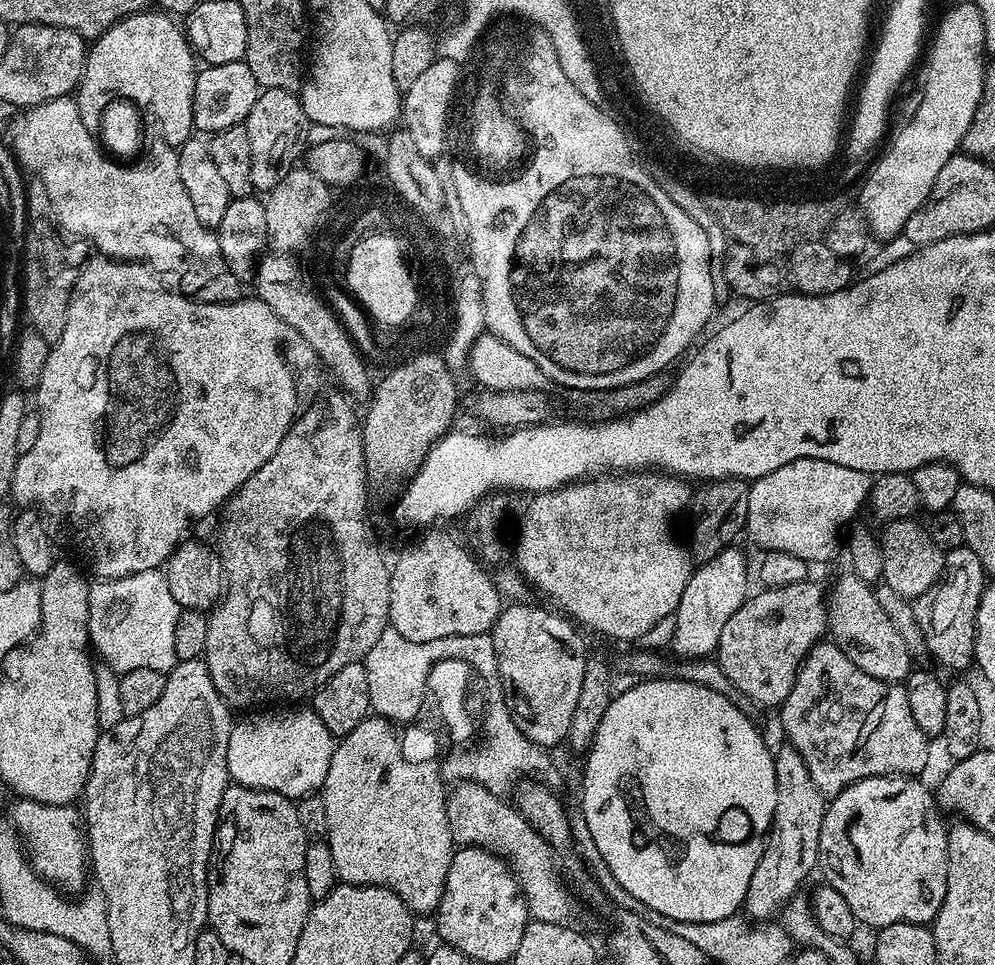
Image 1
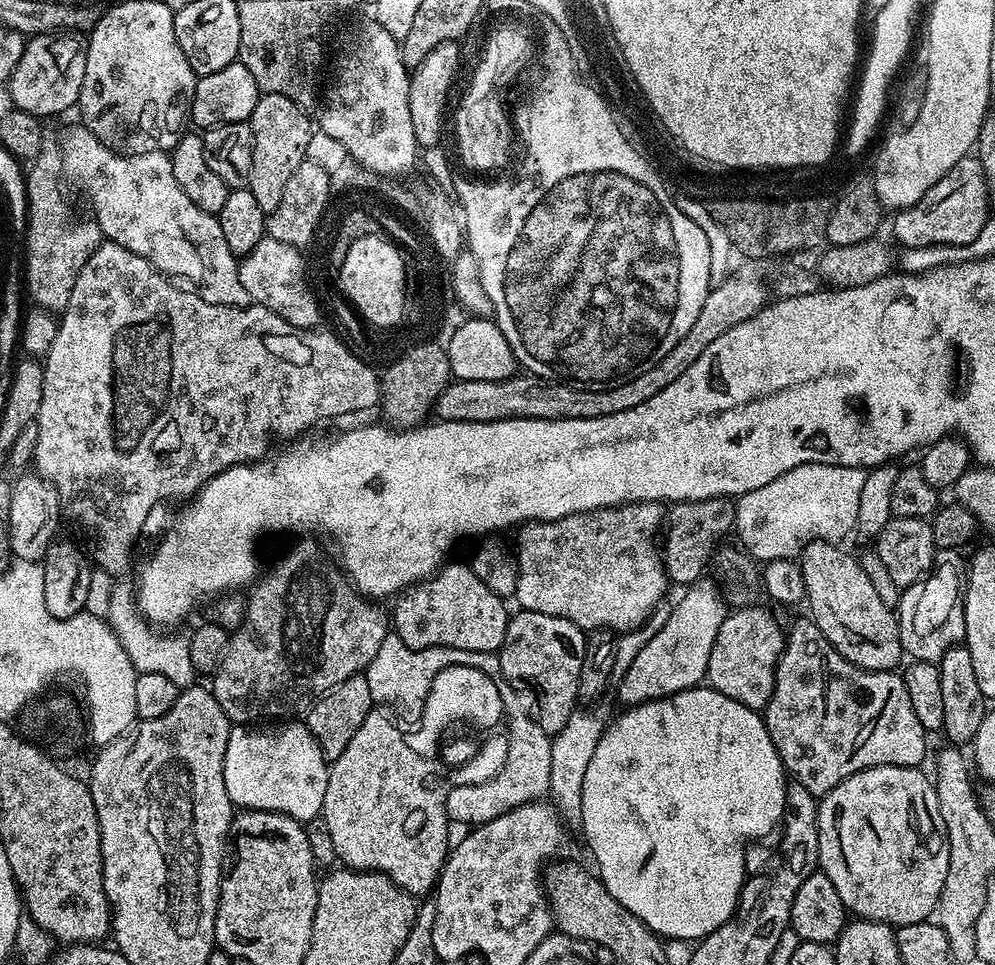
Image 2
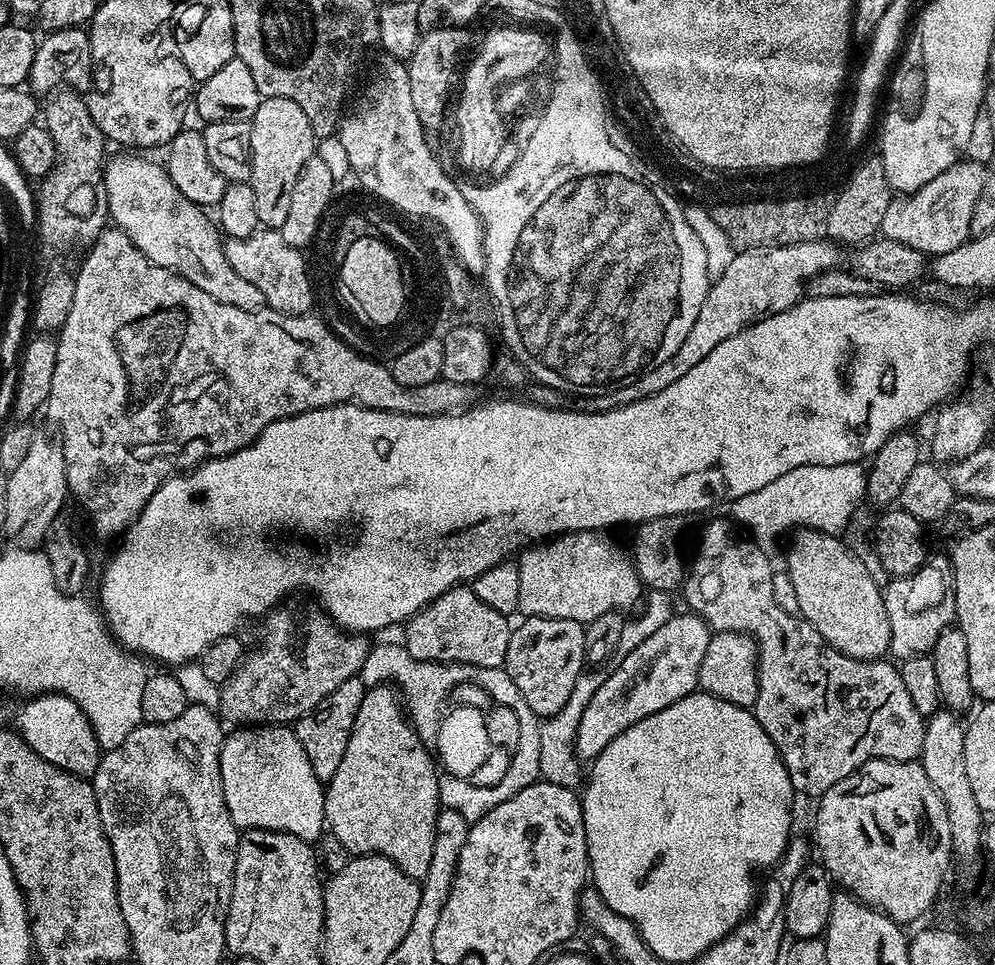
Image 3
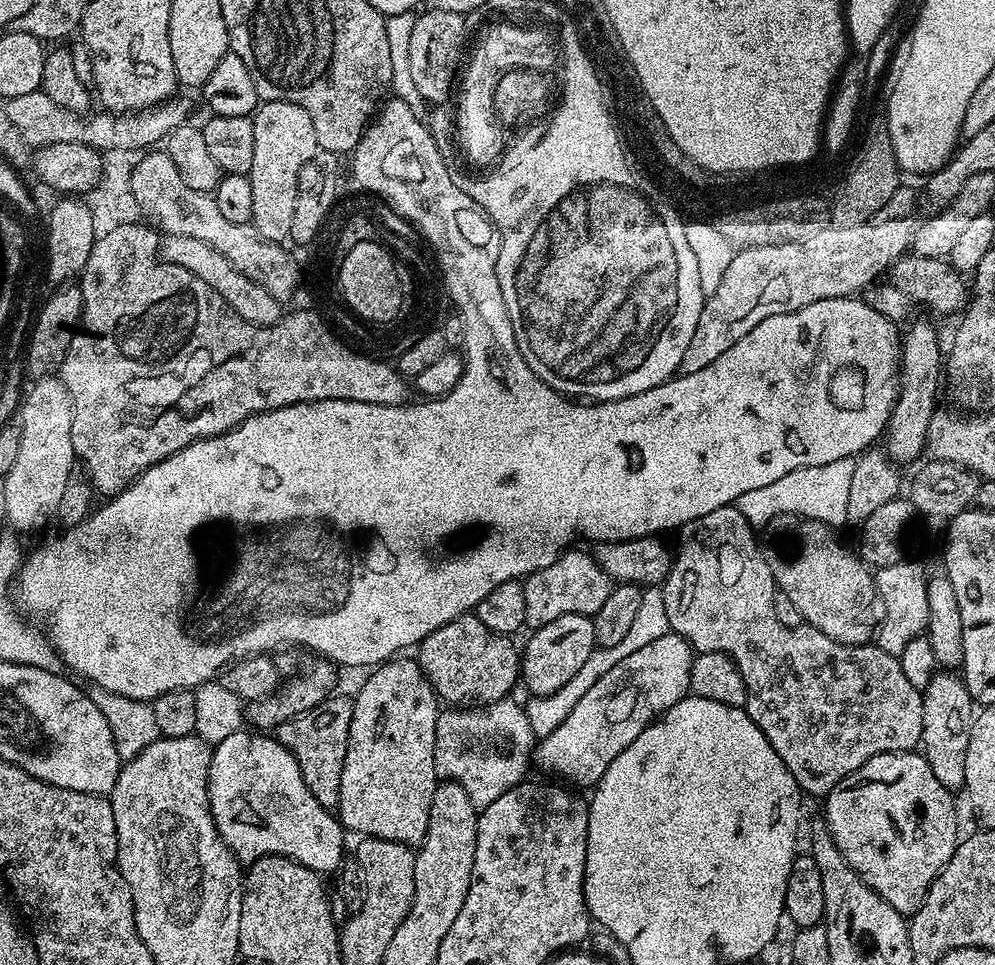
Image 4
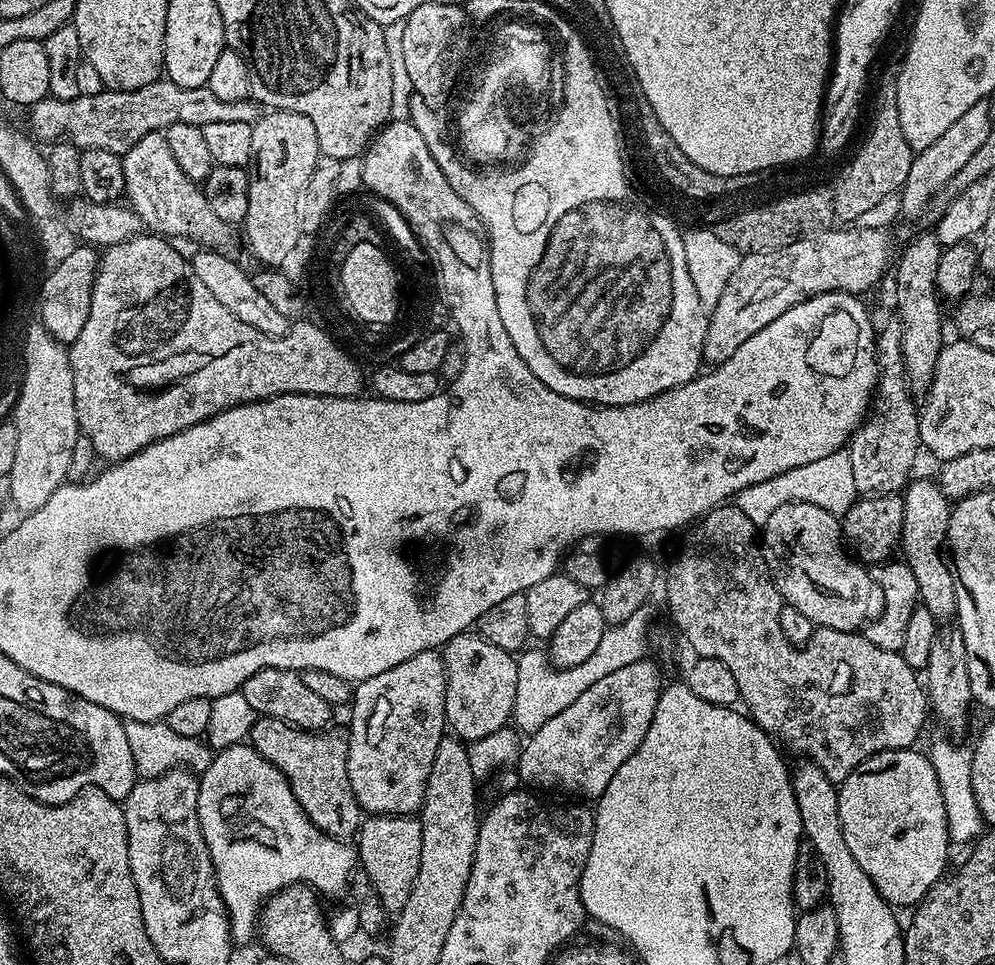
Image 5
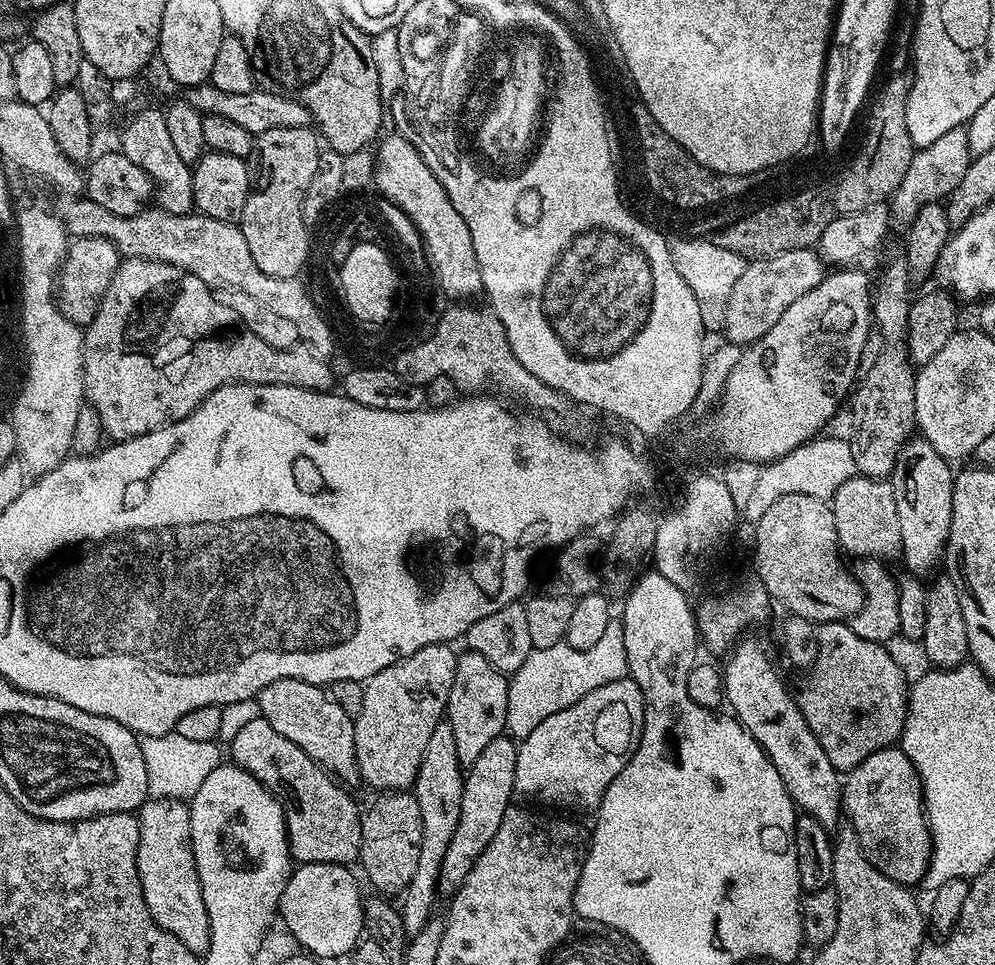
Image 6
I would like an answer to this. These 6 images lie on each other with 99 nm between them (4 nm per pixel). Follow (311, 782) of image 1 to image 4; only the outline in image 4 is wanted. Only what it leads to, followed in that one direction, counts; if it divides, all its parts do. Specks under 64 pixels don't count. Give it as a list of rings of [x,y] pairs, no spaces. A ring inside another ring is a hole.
[[[241,730],[214,745],[212,748],[212,761],[210,762],[210,778],[208,779],[208,797],[210,798],[212,817],[216,823],[218,834],[228,843],[229,850],[234,853],[241,865],[247,866],[254,860],[261,860],[263,856],[288,856],[291,860],[296,860],[302,866],[314,870],[317,874],[325,874],[324,872],[335,873],[344,863],[346,857],[346,851],[344,851],[346,829],[344,825],[329,809],[320,805],[318,798],[314,798],[314,794],[310,794],[310,786],[306,786],[306,782],[302,778],[302,770],[294,758],[294,754],[290,754],[290,750],[286,746],[279,744],[275,735],[257,734],[252,730]]]

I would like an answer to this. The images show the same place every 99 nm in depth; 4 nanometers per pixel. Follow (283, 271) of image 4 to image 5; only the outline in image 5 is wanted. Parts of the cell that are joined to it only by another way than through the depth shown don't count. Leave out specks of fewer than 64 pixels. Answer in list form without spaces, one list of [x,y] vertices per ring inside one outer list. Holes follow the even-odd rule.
[[[151,132],[146,138],[138,138],[138,142],[123,153],[121,164],[125,176],[123,195],[149,233],[165,238],[185,236],[188,240],[201,240],[204,246],[222,246],[218,244],[231,242],[233,229],[214,214],[210,202],[206,202],[203,187],[182,174],[163,132]]]

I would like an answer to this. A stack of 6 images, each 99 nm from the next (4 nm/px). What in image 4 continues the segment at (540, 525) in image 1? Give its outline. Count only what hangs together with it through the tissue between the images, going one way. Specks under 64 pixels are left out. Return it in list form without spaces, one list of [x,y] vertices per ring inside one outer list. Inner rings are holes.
[[[565,550],[560,557],[550,566],[538,570],[533,576],[527,577],[523,581],[524,593],[526,594],[526,618],[525,625],[529,629],[535,630],[546,626],[546,622],[554,622],[554,618],[562,618],[562,614],[582,614],[593,617],[598,610],[602,610],[606,598],[610,598],[614,584],[608,576],[600,569],[595,555],[584,552],[572,552],[576,550]]]

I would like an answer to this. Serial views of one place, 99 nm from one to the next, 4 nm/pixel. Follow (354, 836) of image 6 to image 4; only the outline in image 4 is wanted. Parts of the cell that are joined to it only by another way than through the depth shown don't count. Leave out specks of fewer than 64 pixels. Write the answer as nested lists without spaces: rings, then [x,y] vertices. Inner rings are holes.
[[[333,694],[318,706],[298,714],[292,720],[282,722],[274,730],[276,741],[290,750],[302,770],[310,794],[318,798],[324,808],[335,809],[340,802],[342,786],[342,766],[346,762],[346,750],[350,738],[350,718],[352,717],[353,697]]]

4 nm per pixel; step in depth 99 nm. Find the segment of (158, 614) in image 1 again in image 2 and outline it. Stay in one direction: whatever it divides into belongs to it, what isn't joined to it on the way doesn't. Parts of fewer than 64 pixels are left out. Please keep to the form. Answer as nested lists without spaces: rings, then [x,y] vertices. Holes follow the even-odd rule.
[[[118,585],[110,594],[108,606],[104,610],[108,624],[130,654],[137,673],[166,674],[181,690],[195,685],[198,673],[190,661],[189,639],[184,636],[164,636],[144,618],[136,602],[135,591],[128,585]]]

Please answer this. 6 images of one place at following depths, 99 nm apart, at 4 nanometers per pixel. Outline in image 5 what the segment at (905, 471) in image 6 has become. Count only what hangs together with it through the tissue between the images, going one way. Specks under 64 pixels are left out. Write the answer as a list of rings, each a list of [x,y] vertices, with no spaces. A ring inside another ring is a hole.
[[[913,479],[904,489],[902,497],[904,509],[902,510],[902,530],[898,548],[901,553],[904,551],[903,563],[910,566],[910,570],[914,573],[914,579],[918,582],[920,587],[919,603],[922,607],[930,610],[930,614],[934,614],[934,618],[938,622],[951,621],[956,614],[956,579],[952,577],[952,570],[944,553],[948,538],[948,523],[952,513],[950,501],[947,496],[942,494],[939,483],[935,479]]]

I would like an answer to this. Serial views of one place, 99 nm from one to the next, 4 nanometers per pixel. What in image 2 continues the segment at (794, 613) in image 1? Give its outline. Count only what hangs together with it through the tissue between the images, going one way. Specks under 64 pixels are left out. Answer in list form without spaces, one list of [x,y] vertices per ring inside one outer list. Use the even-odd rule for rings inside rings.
[[[745,606],[729,611],[722,622],[722,630],[718,630],[718,638],[714,638],[714,650],[710,650],[707,683],[714,690],[726,694],[726,698],[734,698],[748,708],[763,710],[770,702],[774,682],[776,681],[776,661],[784,652],[786,639],[785,629],[761,606]]]

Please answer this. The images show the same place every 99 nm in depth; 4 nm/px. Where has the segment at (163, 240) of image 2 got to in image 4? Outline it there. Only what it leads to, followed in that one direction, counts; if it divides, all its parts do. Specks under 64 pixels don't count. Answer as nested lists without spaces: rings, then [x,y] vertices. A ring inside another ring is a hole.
[[[170,236],[163,241],[162,256],[167,263],[182,266],[202,278],[202,282],[206,282],[206,286],[217,292],[246,322],[270,328],[280,321],[281,301],[275,300],[269,292],[262,290],[262,286],[250,282],[250,278],[246,278],[233,264],[226,262],[226,258],[218,254],[218,250],[206,246],[206,242],[198,242],[198,238]]]

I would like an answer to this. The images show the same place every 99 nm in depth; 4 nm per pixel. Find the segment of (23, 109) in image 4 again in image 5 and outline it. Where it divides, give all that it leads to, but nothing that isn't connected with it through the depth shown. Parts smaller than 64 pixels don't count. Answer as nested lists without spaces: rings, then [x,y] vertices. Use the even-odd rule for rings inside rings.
[[[161,78],[154,82],[150,82],[150,86],[142,86],[138,90],[126,90],[125,92],[105,90],[98,94],[94,94],[93,96],[78,95],[75,96],[73,100],[58,100],[55,96],[48,95],[45,100],[39,100],[37,104],[31,105],[29,112],[32,112],[28,116],[28,124],[32,127],[30,132],[37,141],[45,142],[44,140],[48,140],[47,142],[60,142],[65,140],[67,143],[75,144],[76,147],[81,150],[88,148],[90,150],[106,150],[117,154],[123,154],[130,150],[130,146],[134,146],[134,142],[138,142],[138,138],[146,138],[146,134],[150,134],[151,132],[163,132],[164,129],[174,126],[178,122],[190,122],[199,128],[210,126],[210,122],[246,122],[247,124],[253,125],[260,119],[262,115],[262,108],[261,105],[257,104],[256,101],[251,98],[243,100],[242,102],[222,102],[222,98],[216,97],[215,94],[206,86],[203,88],[187,88],[186,86],[178,86],[174,82],[167,80],[167,78]]]

